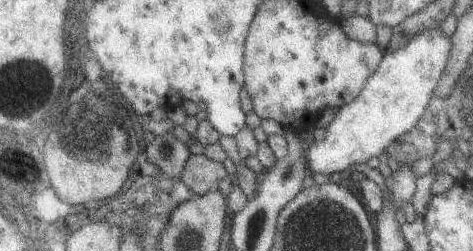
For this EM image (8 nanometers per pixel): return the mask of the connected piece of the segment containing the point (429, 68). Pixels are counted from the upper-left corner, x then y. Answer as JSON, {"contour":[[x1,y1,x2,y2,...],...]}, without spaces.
{"contour":[[440,28,424,29,403,47,384,50,376,70,366,79,360,92,348,104,337,108,325,127,324,138,304,148,309,174,330,175,345,168,361,168,366,160,380,156,390,142,410,130,433,97,450,45,450,39,444,37]]}

